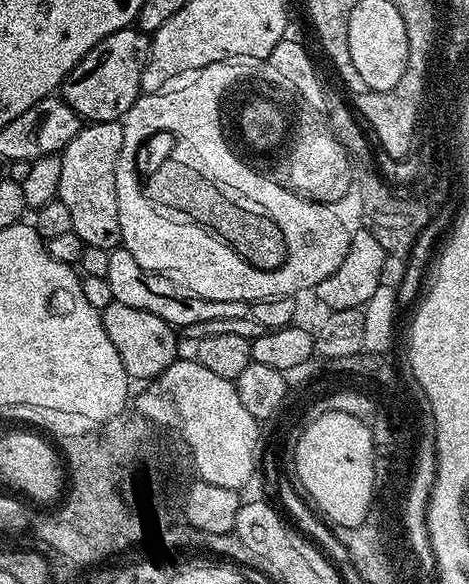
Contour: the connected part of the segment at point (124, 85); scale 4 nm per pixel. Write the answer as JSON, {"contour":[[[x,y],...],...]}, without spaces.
{"contour":[[[135,26],[115,30],[115,34],[107,34],[103,42],[95,45],[65,75],[65,81],[59,89],[60,99],[77,112],[82,121],[94,124],[120,121],[127,114],[127,110],[131,110],[138,96],[142,95],[141,79],[145,64],[149,60],[150,43],[150,37]]]}

